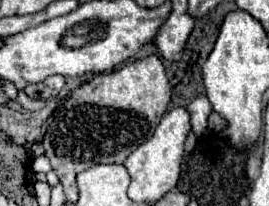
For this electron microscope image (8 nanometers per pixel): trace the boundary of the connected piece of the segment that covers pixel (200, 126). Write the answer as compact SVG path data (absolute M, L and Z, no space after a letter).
M197 96L189 106L187 110L191 112L191 126L193 126L193 132L197 138L201 138L207 130L207 124L209 124L209 114L213 112L211 108L211 102L207 96Z

